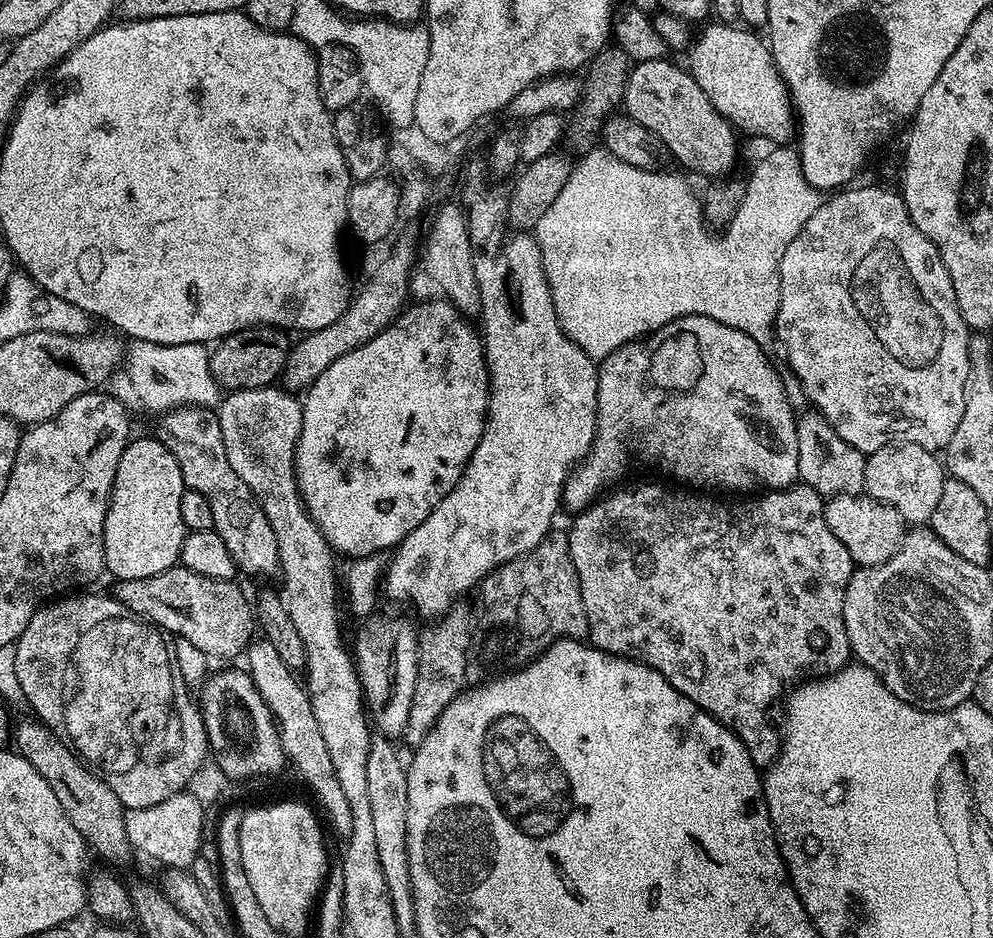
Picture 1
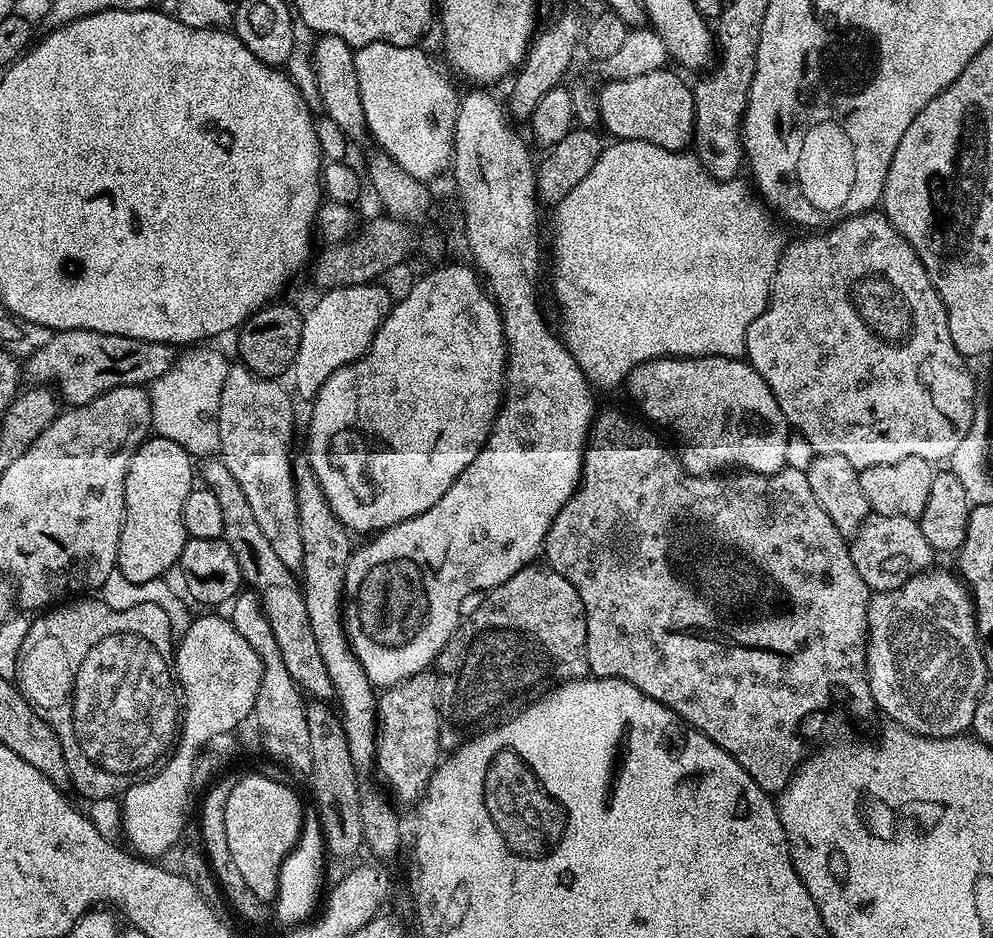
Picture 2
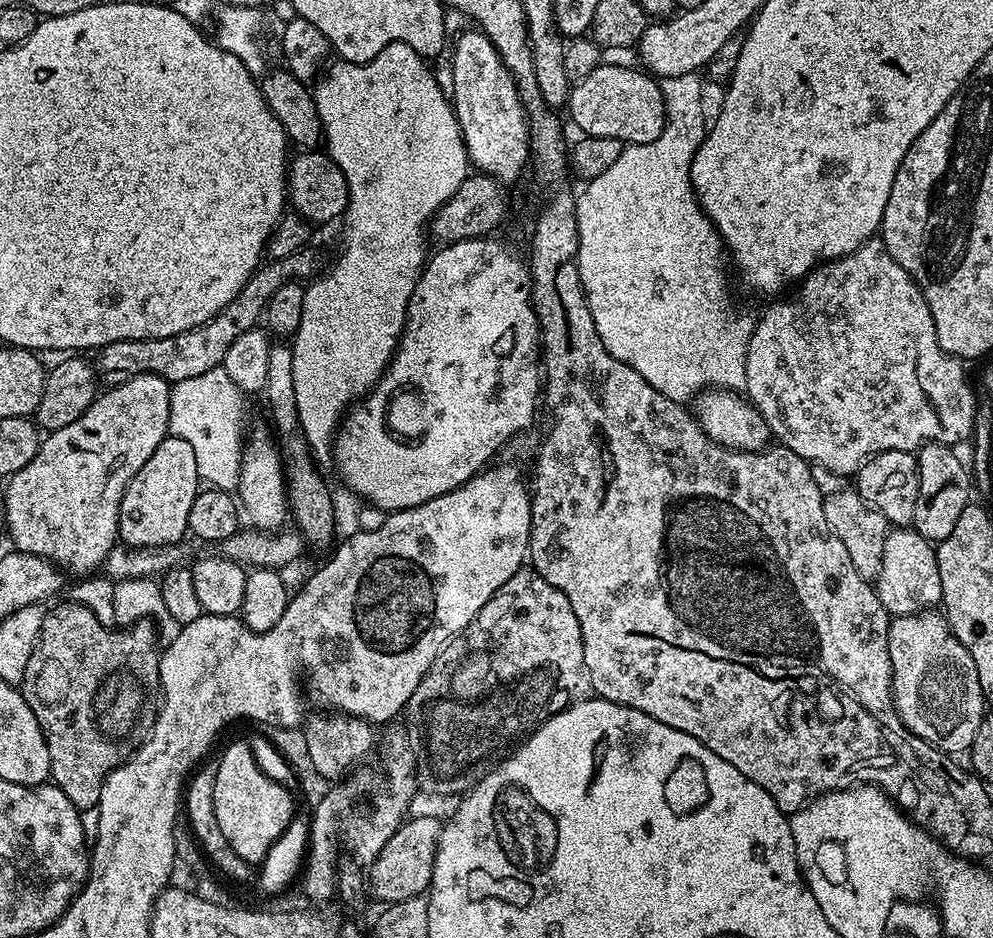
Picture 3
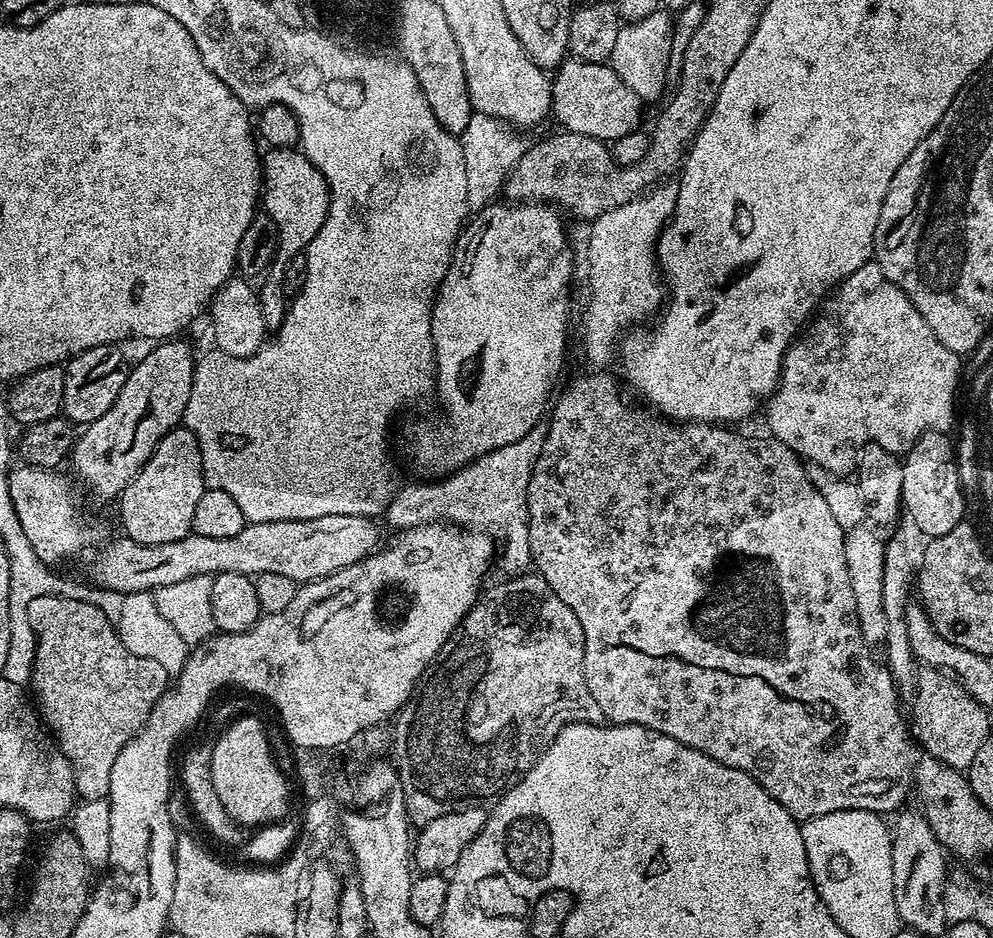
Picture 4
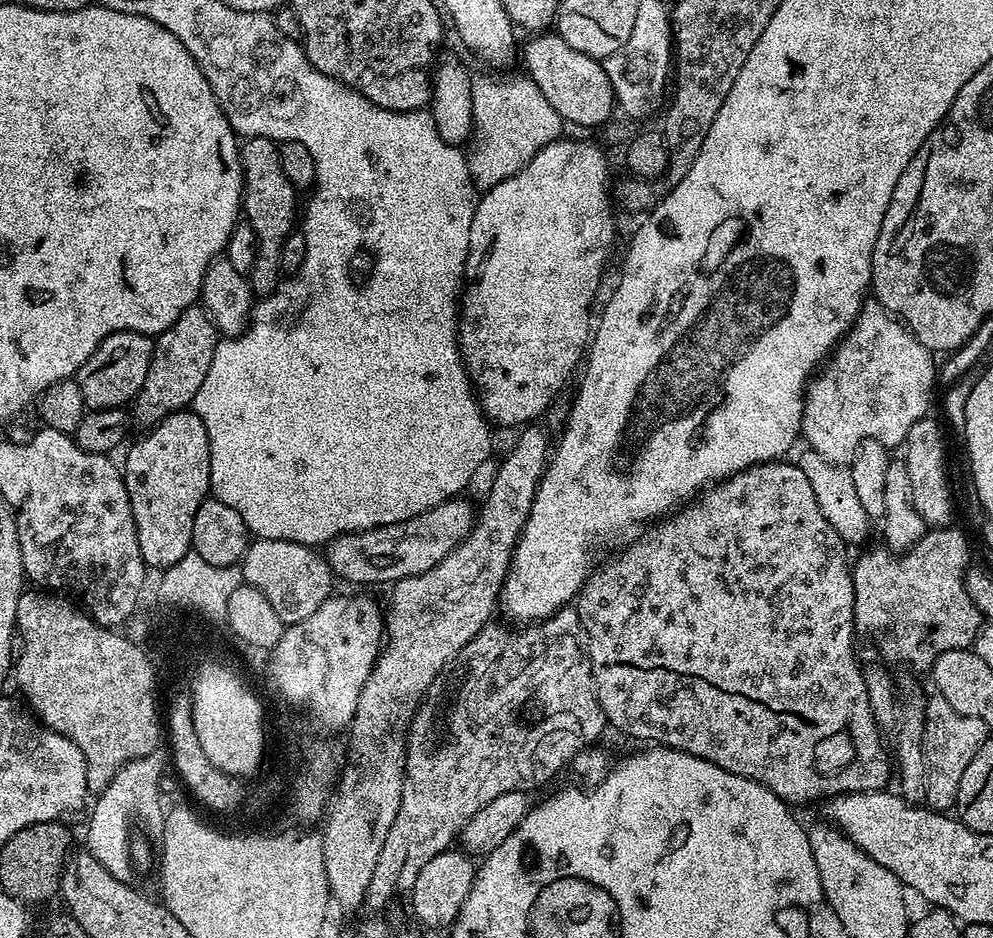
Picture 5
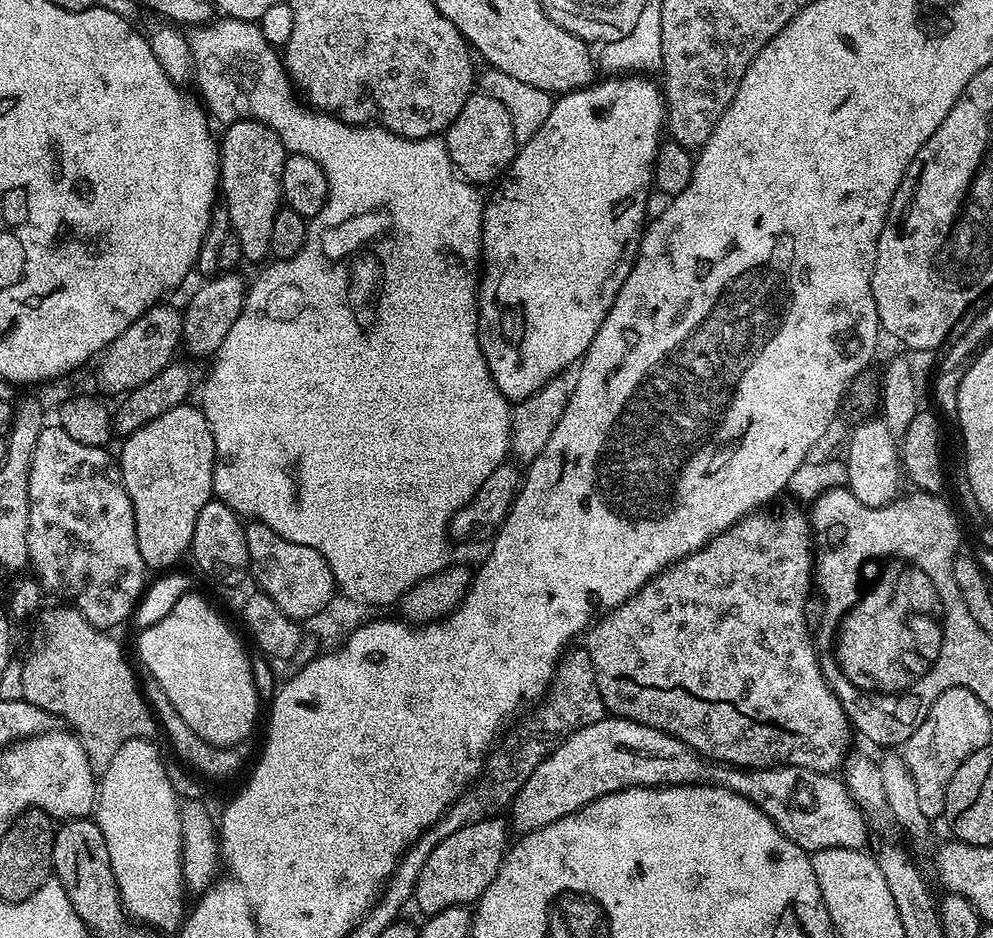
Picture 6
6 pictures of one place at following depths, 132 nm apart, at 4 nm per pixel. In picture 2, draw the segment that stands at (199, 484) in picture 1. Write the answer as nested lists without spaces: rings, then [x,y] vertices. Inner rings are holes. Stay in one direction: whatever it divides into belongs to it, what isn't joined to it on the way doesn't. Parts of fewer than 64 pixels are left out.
[[[208,458],[203,464],[203,483],[212,489],[222,509],[222,539],[230,546],[230,554],[234,554],[234,559],[238,561],[241,581],[260,595],[270,630],[274,630],[274,638],[278,638],[278,650],[282,650],[282,662],[286,662],[286,670],[290,670],[290,678],[294,678],[301,693],[307,694],[313,701],[331,701],[334,693],[330,674],[326,670],[326,662],[322,662],[322,654],[318,654],[318,642],[314,642],[314,629],[310,627],[310,614],[306,614],[301,581],[292,577],[295,576],[293,569],[288,568],[282,558],[278,558],[266,534],[262,534],[262,529],[254,519],[254,510],[250,510],[250,502],[246,494],[242,494],[242,486],[238,486],[238,478],[226,470],[223,459]]]

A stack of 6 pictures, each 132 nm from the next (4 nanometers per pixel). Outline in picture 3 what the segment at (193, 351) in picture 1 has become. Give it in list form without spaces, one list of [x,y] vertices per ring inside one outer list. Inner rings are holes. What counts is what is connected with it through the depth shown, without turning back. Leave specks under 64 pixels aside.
[[[223,366],[206,370],[206,374],[198,374],[198,378],[186,378],[182,382],[172,384],[168,431],[171,435],[182,438],[182,442],[190,442],[190,447],[194,450],[194,462],[198,462],[198,474],[205,485],[225,490],[237,487],[240,479],[240,459],[246,443],[244,400],[246,393],[234,386],[230,374],[226,374]]]

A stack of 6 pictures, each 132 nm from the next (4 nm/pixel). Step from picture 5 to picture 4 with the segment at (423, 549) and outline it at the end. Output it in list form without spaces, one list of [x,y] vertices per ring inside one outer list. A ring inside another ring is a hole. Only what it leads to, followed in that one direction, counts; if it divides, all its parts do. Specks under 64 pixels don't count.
[[[326,514],[322,518],[295,520],[294,522],[245,523],[244,528],[238,530],[238,534],[234,534],[234,538],[202,538],[189,534],[186,538],[178,538],[178,542],[139,544],[128,536],[120,534],[117,535],[117,540],[110,544],[105,543],[99,549],[101,552],[85,566],[84,572],[98,587],[105,588],[108,592],[118,592],[118,594],[153,593],[157,588],[183,582],[188,578],[194,578],[195,575],[214,577],[219,572],[246,574],[253,578],[262,574],[282,574],[282,578],[290,578],[299,586],[309,584],[312,580],[326,578],[338,570],[346,570],[346,566],[354,566],[354,562],[372,555],[382,544],[379,527],[381,528],[381,525],[370,516]]]

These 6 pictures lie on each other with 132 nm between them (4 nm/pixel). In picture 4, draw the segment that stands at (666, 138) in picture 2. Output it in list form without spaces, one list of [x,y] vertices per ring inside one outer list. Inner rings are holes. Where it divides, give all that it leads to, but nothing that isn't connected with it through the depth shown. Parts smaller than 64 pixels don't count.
[[[568,58],[555,69],[551,81],[551,115],[554,120],[556,116],[560,123],[557,125],[563,131],[611,142],[641,127],[641,97],[625,86],[622,78],[618,78],[618,74],[607,63],[591,64],[585,60]]]

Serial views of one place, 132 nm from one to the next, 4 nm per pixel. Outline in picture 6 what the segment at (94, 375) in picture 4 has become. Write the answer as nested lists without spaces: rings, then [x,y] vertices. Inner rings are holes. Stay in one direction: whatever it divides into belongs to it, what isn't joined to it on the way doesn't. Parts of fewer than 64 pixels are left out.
[[[161,302],[144,312],[138,322],[134,322],[114,342],[104,349],[99,357],[100,369],[96,380],[104,392],[127,394],[138,386],[150,382],[170,363],[173,363],[176,347],[181,347],[184,339],[184,313],[178,307]]]

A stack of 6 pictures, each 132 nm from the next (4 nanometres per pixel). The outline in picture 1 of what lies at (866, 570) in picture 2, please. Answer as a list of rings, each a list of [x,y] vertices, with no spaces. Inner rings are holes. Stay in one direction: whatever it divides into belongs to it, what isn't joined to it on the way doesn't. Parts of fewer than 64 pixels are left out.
[[[867,494],[858,496],[833,496],[824,505],[826,526],[834,530],[834,538],[850,550],[853,565],[876,568],[886,562],[900,548],[906,535],[906,525],[898,510],[872,499]]]

